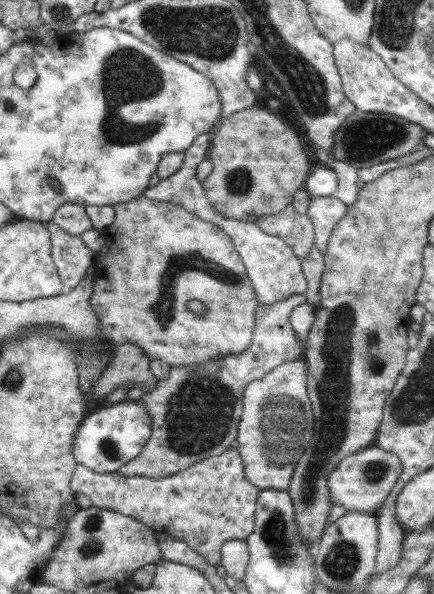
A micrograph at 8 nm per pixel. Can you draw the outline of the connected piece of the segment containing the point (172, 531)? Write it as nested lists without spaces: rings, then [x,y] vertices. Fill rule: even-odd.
[[[234,441],[223,454],[199,460],[199,463],[183,471],[159,479],[92,472],[78,464],[71,479],[71,490],[75,494],[85,494],[91,500],[92,506],[123,513],[155,532],[168,532],[173,538],[186,542],[209,564],[215,566],[221,562],[220,548],[225,541],[245,541],[254,529],[256,504],[261,489],[251,484],[245,478],[244,472],[245,465],[240,457],[238,444]]]

